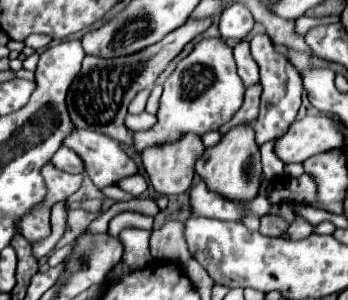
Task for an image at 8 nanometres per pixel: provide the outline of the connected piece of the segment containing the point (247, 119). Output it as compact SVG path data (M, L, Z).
M254 84L250 88L246 88L246 98L244 98L244 104L242 108L234 114L234 118L224 124L220 128L220 134L226 134L228 130L232 130L234 126L240 126L240 124L252 124L258 116L258 106L260 106L260 94L262 94L262 86Z

